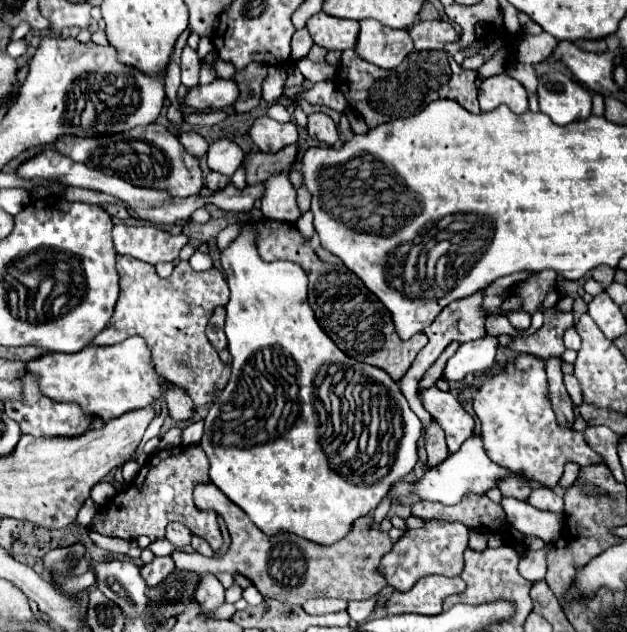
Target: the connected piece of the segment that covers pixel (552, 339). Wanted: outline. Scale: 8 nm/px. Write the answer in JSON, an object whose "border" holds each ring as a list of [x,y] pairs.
{"border":[[[554,306],[546,308],[544,326],[530,336],[512,336],[508,348],[514,352],[536,354],[544,360],[550,356],[562,356],[566,350],[562,336],[570,326],[574,326],[572,312],[560,312]]]}

